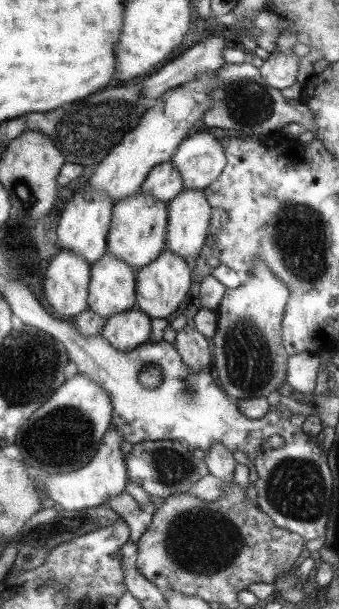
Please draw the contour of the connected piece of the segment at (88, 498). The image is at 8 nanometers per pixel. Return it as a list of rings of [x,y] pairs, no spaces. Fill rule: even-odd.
[[[109,426],[108,432],[103,436],[101,445],[97,448],[95,456],[83,468],[71,470],[65,474],[47,474],[32,470],[25,466],[29,477],[35,482],[35,487],[39,487],[39,492],[49,503],[57,503],[66,515],[74,511],[89,510],[91,507],[98,507],[105,500],[117,496],[119,492],[125,490],[127,484],[127,470],[125,468],[125,458],[119,450],[122,443],[121,436],[114,432],[115,428]]]

